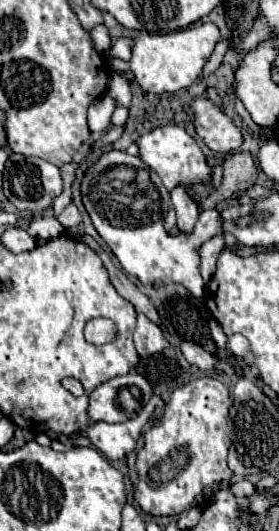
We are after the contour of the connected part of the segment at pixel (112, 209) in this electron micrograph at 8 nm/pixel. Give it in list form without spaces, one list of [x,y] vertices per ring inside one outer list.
[[[105,151],[81,179],[83,207],[97,233],[109,245],[121,267],[143,283],[181,283],[193,297],[205,295],[205,281],[199,273],[201,245],[221,233],[219,211],[203,211],[189,235],[169,235],[163,229],[163,213],[169,211],[169,191],[155,171],[139,157],[125,151]]]

